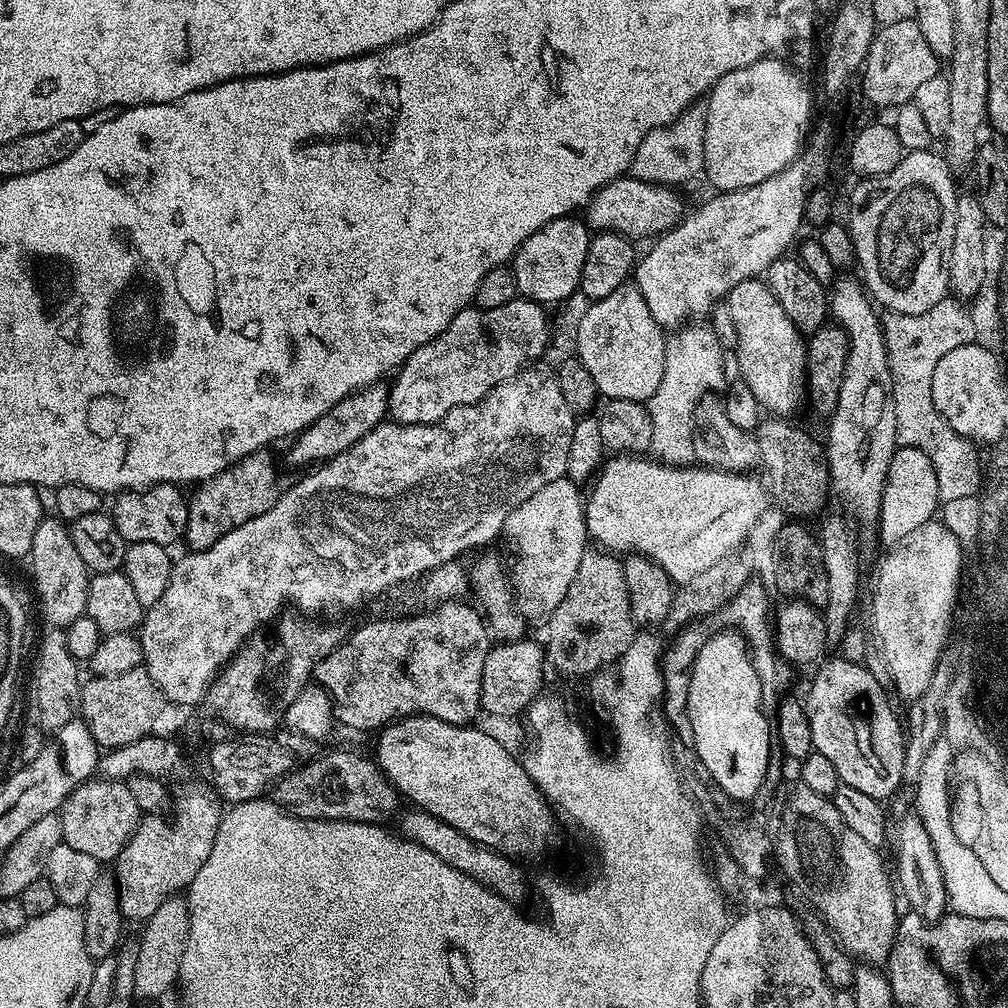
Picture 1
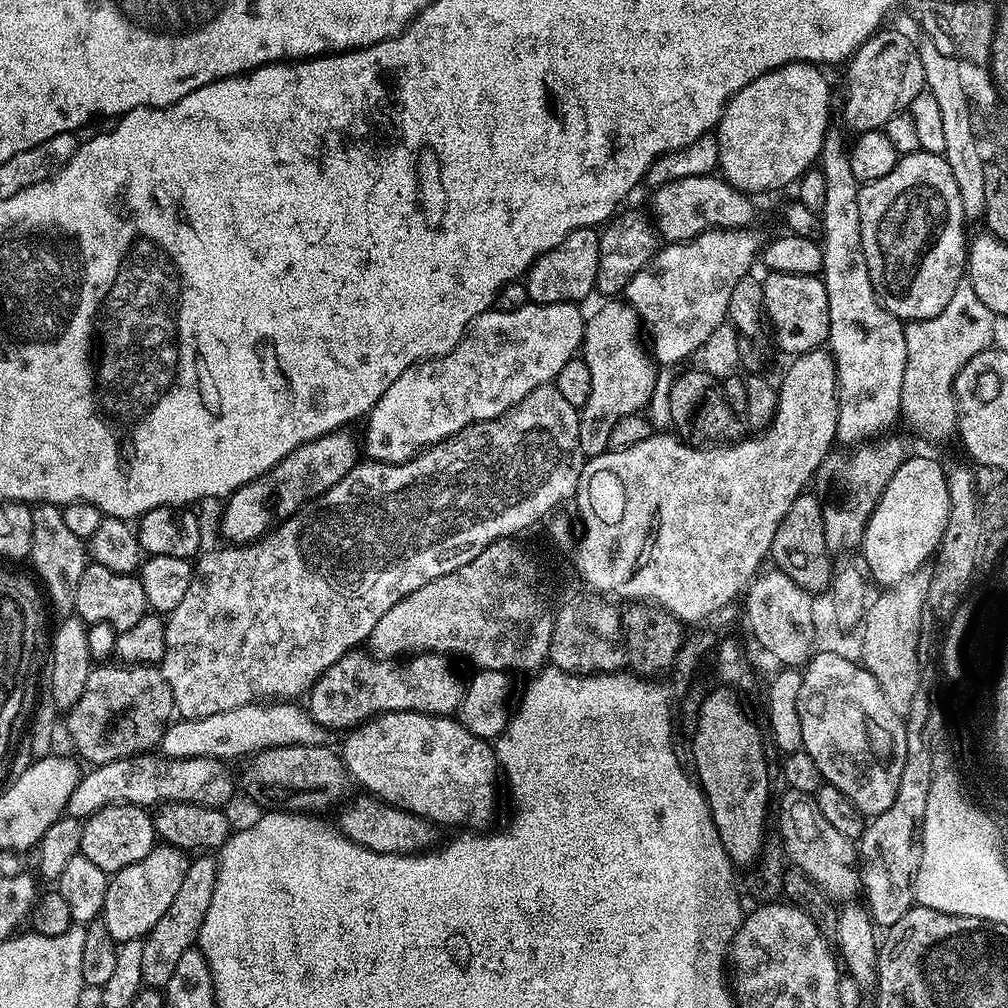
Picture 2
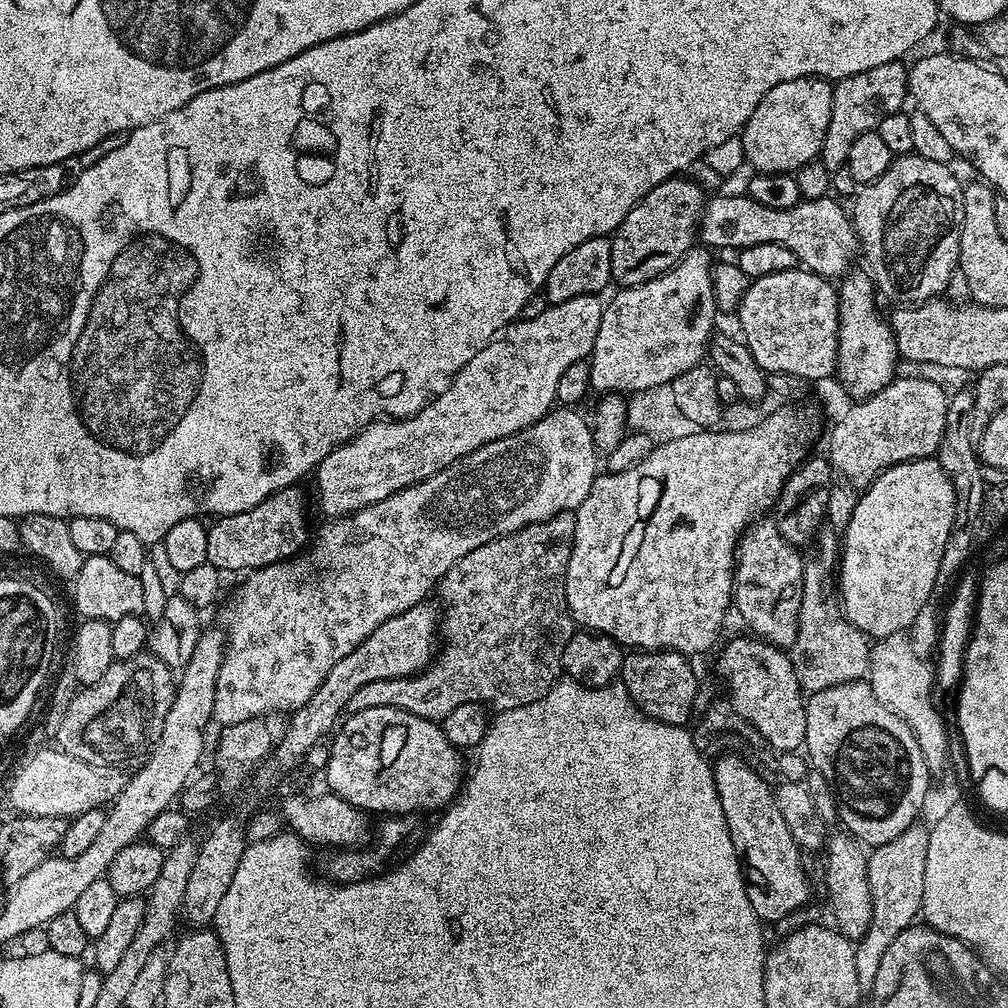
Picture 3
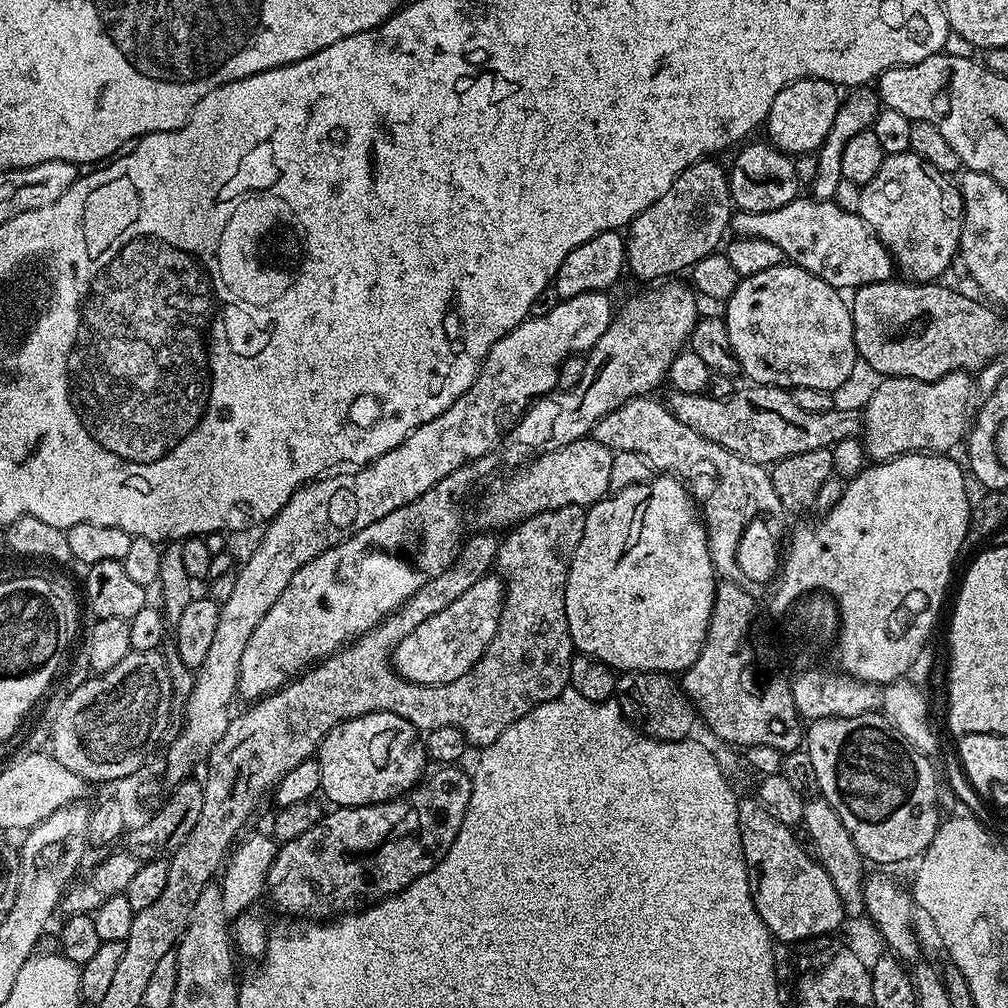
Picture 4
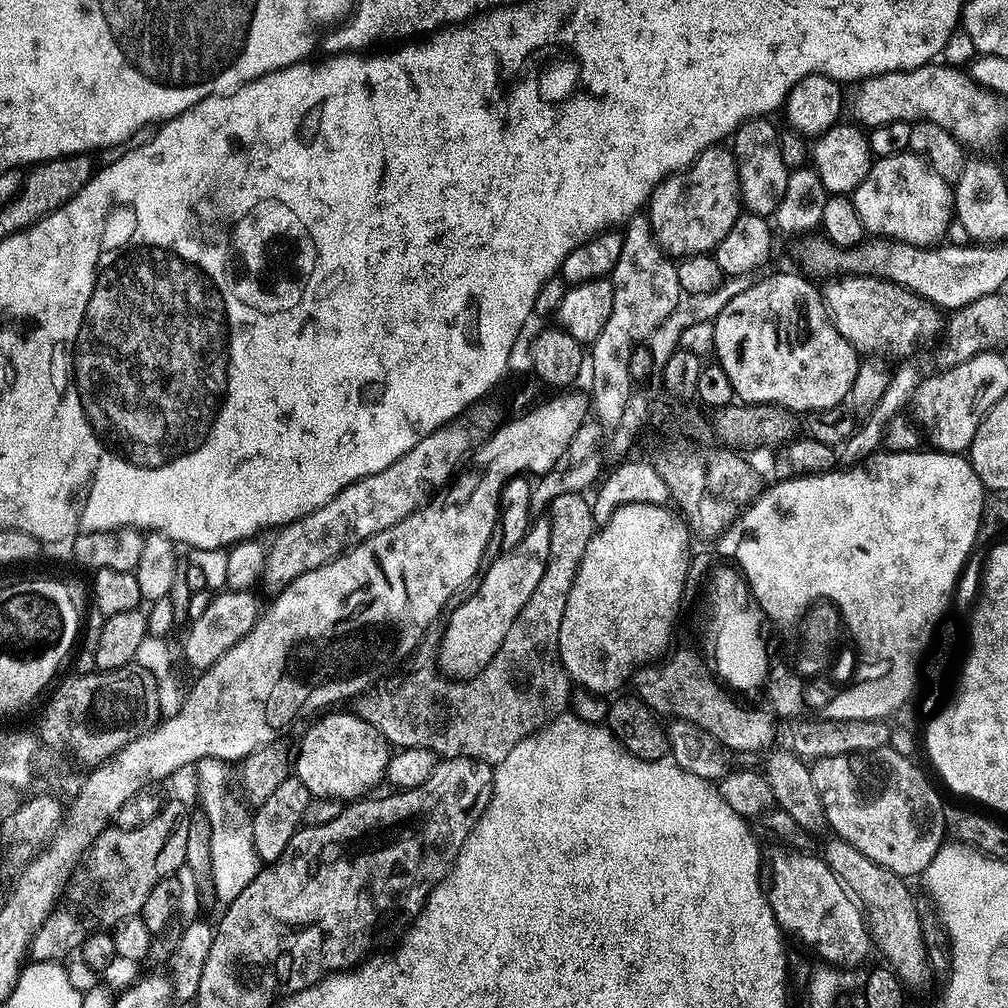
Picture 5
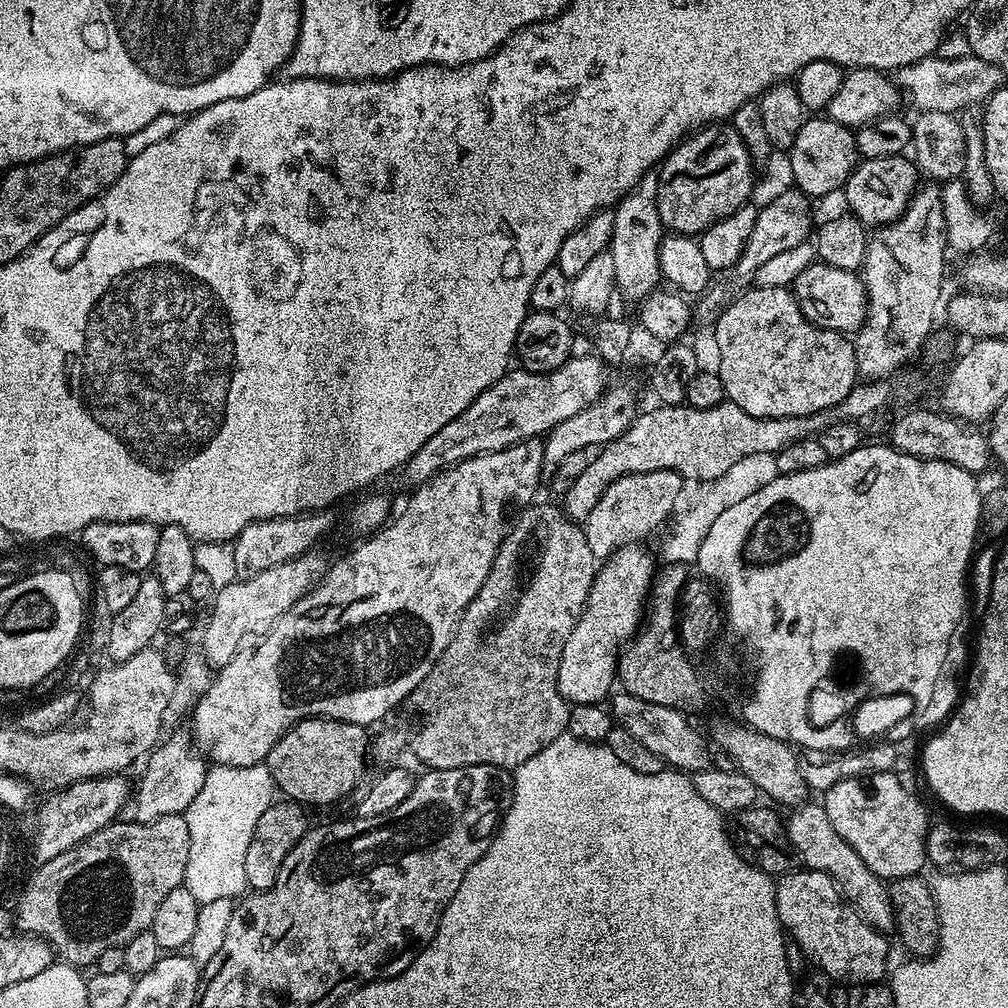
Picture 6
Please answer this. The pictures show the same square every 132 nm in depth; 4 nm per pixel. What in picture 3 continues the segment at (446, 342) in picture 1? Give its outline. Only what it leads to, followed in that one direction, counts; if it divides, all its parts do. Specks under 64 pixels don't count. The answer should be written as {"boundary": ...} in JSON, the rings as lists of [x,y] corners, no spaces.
{"boundary":[[[599,295],[570,298],[570,302],[549,304],[546,310],[542,310],[542,314],[538,314],[538,318],[519,319],[509,324],[499,336],[489,340],[485,348],[478,350],[478,354],[474,354],[474,358],[470,358],[470,362],[466,362],[466,366],[462,366],[462,370],[449,380],[447,390],[440,393],[439,396],[433,396],[421,412],[415,412],[412,416],[403,418],[381,418],[366,425],[347,444],[339,444],[330,454],[326,454],[326,458],[322,458],[322,462],[314,470],[314,477],[316,476],[316,500],[320,503],[321,510],[328,515],[325,517],[351,516],[352,513],[359,512],[360,509],[370,506],[374,502],[382,502],[382,498],[390,498],[390,494],[394,494],[398,490],[408,488],[412,484],[417,484],[434,474],[438,474],[443,468],[450,466],[456,460],[460,460],[466,454],[470,454],[498,438],[506,438],[510,434],[514,434],[518,430],[538,422],[547,412],[553,411],[554,405],[557,403],[556,391],[558,390],[558,381],[562,378],[563,372],[569,366],[574,366],[574,362],[588,360],[592,355],[592,347],[598,338],[598,326],[602,322],[602,314],[604,313],[605,301],[600,299]]]}

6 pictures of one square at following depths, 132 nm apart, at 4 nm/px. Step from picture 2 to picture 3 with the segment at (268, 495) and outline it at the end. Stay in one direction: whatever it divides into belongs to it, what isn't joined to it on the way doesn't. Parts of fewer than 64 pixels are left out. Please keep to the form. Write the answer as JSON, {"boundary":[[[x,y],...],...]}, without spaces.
{"boundary":[[[299,485],[284,487],[250,510],[219,517],[208,528],[208,563],[226,574],[243,573],[295,557],[308,540],[306,496],[302,489]]]}

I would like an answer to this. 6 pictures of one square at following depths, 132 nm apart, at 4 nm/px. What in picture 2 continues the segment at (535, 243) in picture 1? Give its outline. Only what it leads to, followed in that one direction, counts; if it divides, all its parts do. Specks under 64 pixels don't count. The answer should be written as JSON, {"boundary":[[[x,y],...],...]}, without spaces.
{"boundary":[[[579,228],[571,232],[554,250],[543,252],[526,273],[528,299],[533,304],[566,304],[584,302],[588,295],[593,295],[598,274],[598,254],[600,253],[600,232],[596,228]]]}

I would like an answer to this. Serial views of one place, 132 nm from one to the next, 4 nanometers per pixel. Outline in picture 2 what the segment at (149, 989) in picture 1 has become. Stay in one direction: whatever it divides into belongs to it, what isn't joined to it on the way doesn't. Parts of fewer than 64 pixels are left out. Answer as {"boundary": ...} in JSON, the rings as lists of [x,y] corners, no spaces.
{"boundary":[[[212,854],[197,856],[200,857],[192,865],[189,863],[185,867],[182,886],[178,886],[174,902],[170,902],[166,914],[162,914],[148,935],[143,937],[142,978],[149,988],[165,989],[183,952],[199,941],[202,918],[206,918],[206,910],[210,910],[210,898],[214,898],[218,860]]]}

